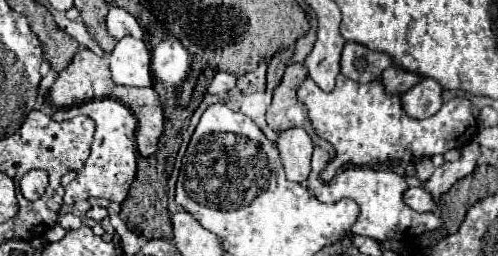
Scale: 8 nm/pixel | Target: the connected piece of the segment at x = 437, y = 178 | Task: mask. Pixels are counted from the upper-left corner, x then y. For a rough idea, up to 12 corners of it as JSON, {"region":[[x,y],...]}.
{"region":[[469,141],[459,161],[445,163],[423,181],[439,201],[455,181],[473,173],[479,145]]}

